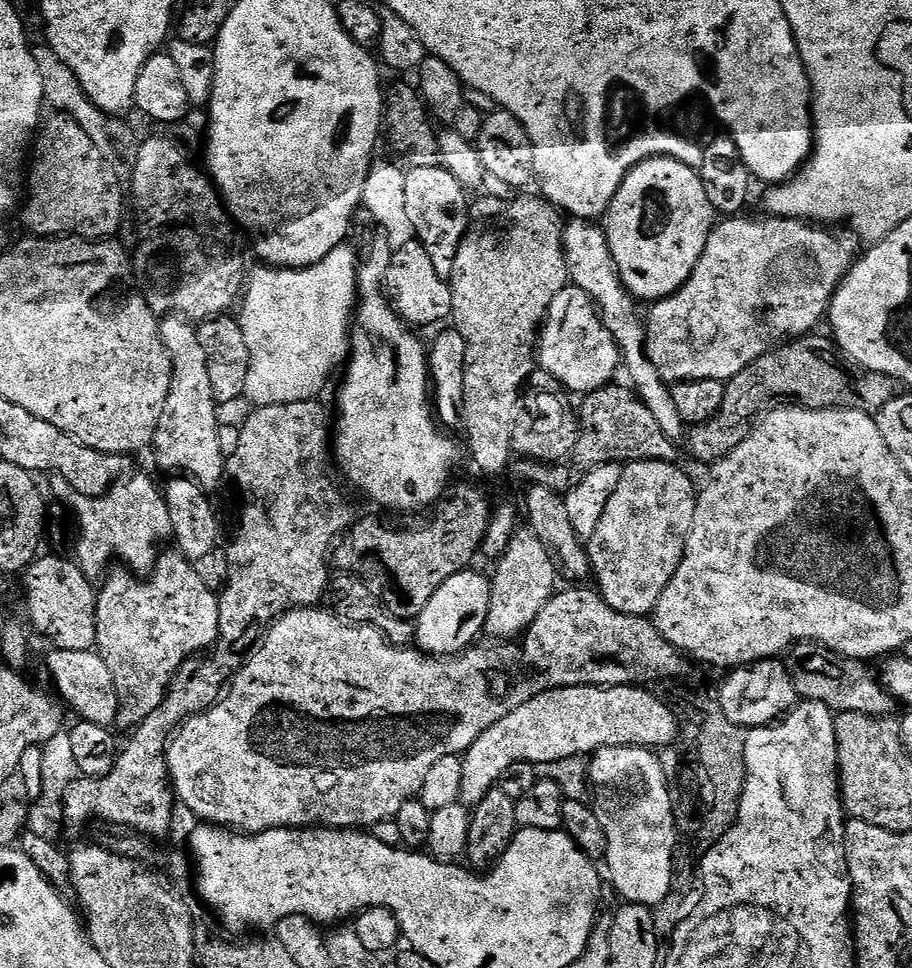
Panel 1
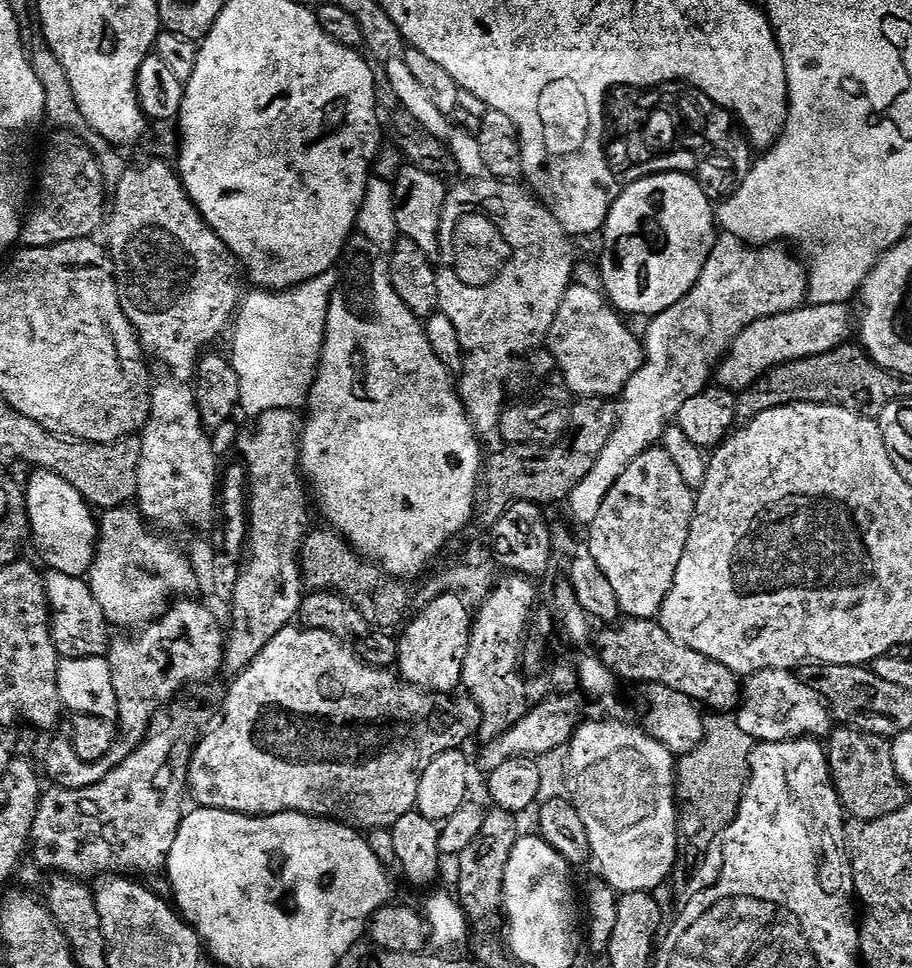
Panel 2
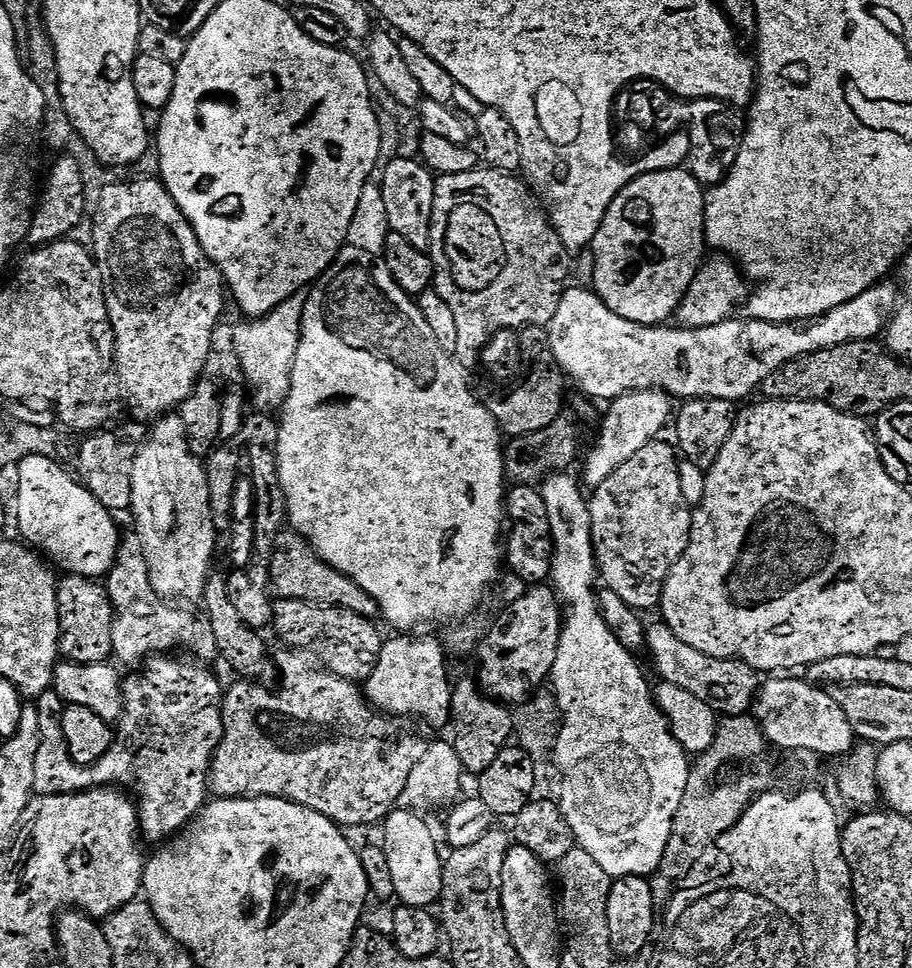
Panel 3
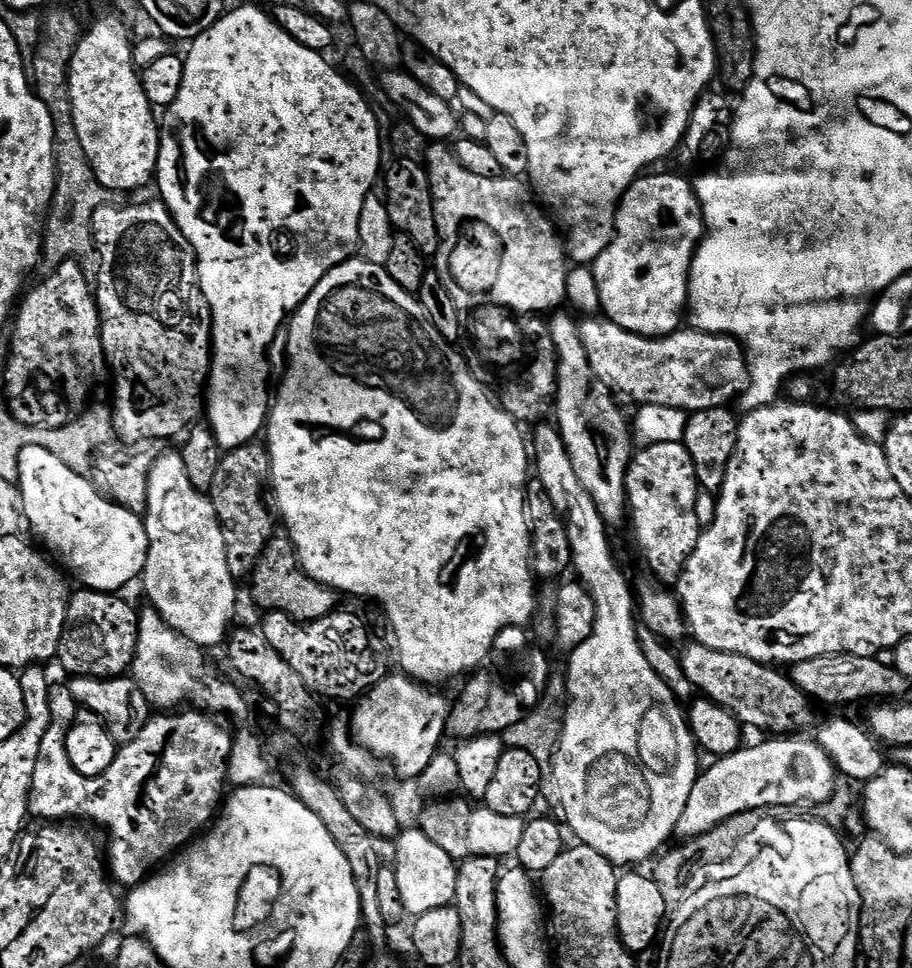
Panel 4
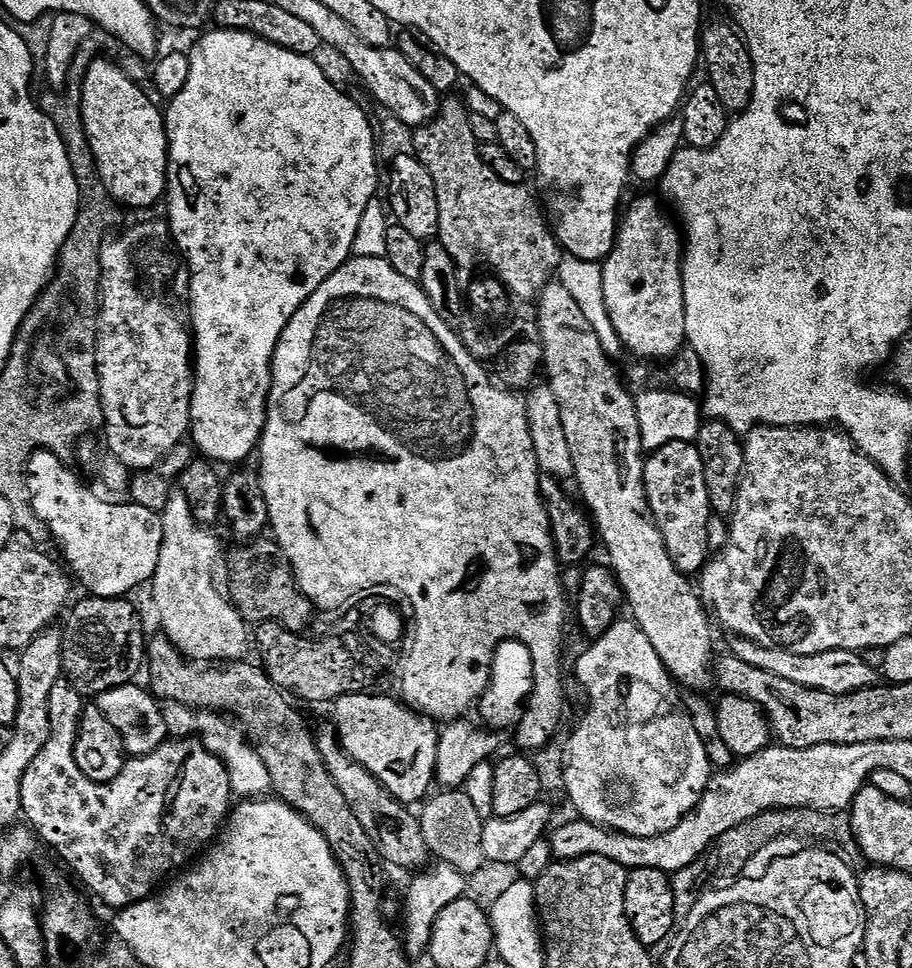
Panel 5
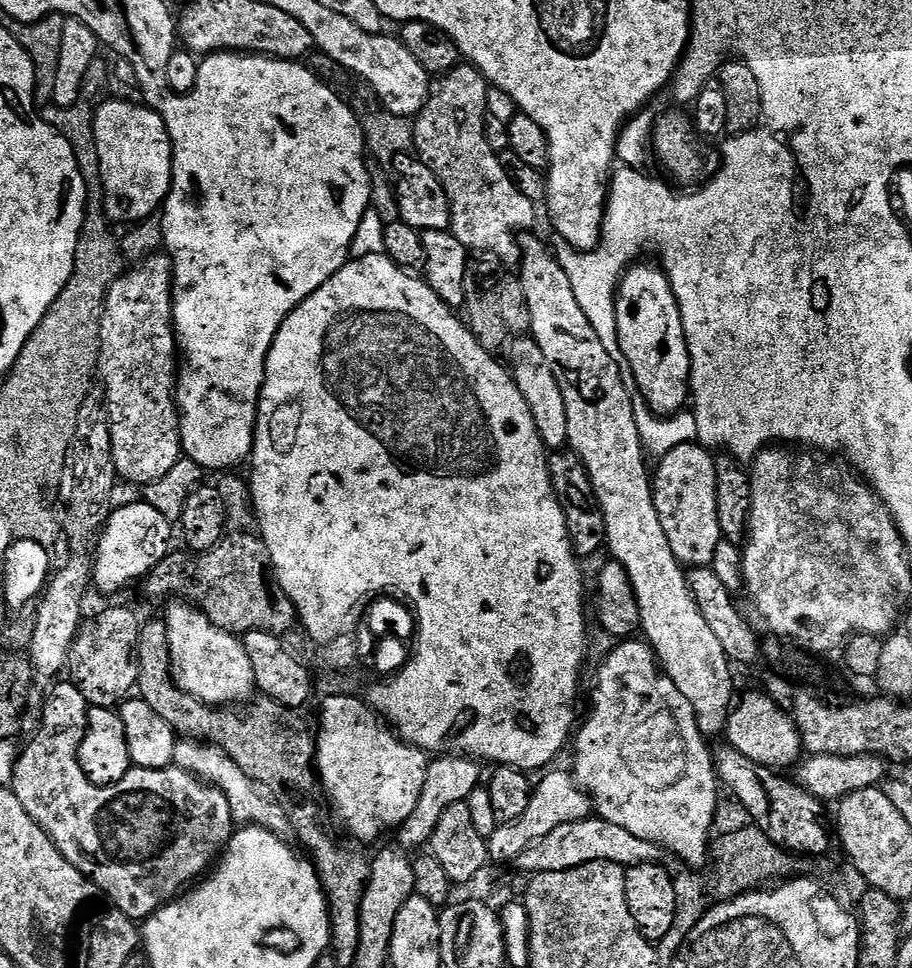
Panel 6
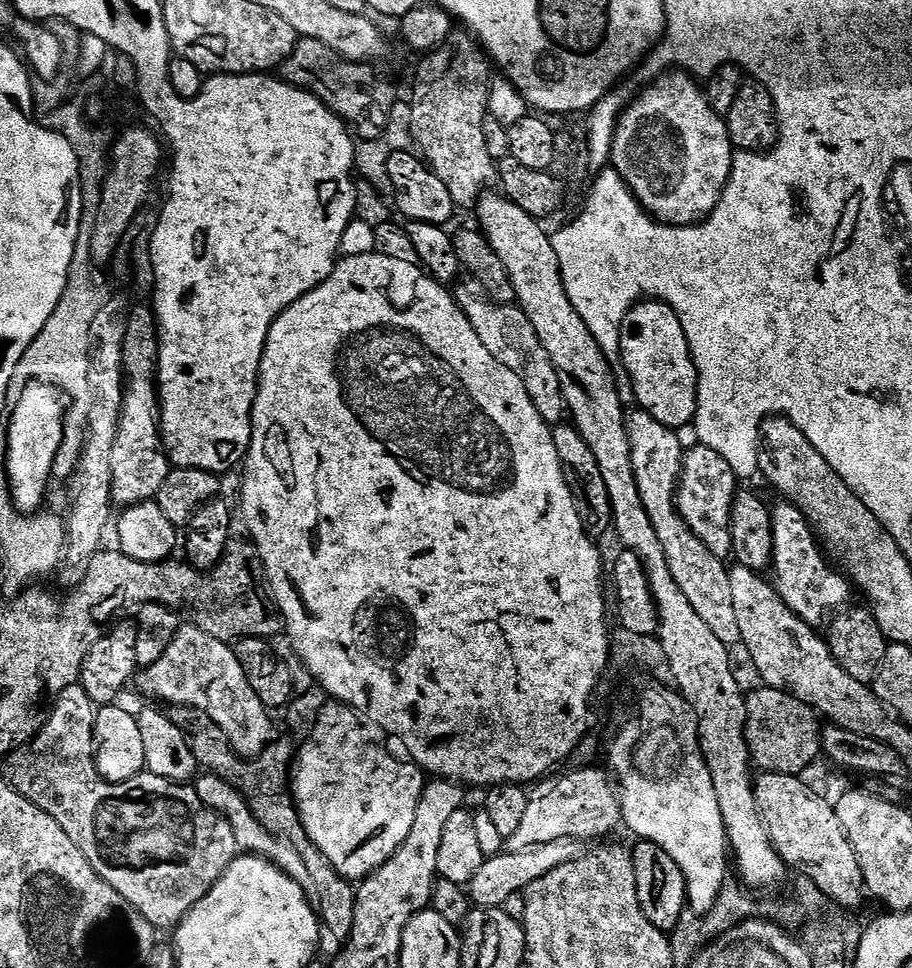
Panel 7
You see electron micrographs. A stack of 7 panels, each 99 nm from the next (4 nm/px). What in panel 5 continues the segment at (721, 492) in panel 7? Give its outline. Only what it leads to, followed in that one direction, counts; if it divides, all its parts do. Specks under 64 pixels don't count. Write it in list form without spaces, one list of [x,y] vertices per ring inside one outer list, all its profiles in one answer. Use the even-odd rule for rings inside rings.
[[[670,442],[651,453],[644,462],[644,489],[652,517],[666,542],[674,566],[689,578],[703,572],[710,559],[707,531],[714,513],[710,494],[706,494],[702,454],[698,454],[695,443]]]

